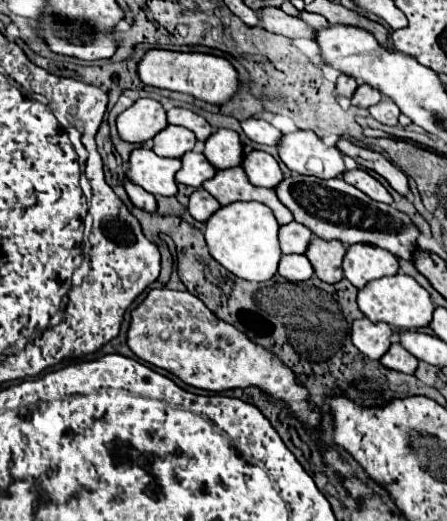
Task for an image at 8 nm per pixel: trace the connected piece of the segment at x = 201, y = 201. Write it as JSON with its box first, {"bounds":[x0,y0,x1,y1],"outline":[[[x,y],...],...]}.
{"bounds":[188,188,220,222],"outline":[[[198,188],[190,196],[188,210],[190,210],[192,218],[198,222],[206,222],[218,208],[220,208],[220,204],[216,204],[216,200],[212,200],[212,196],[208,196],[208,192],[204,188]]]}

